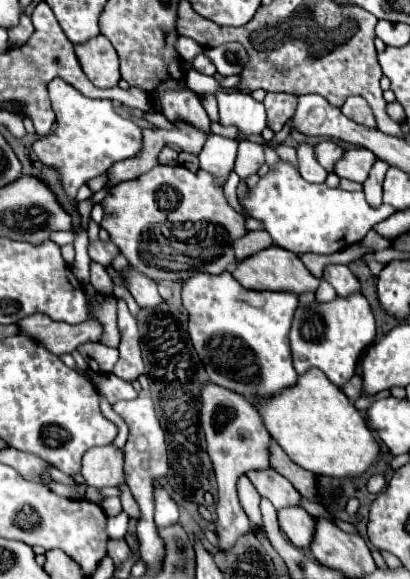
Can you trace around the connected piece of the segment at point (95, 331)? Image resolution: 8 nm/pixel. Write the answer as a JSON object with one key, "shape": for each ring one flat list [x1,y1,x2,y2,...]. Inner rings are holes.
{"shape":[[30,315,16,323,20,327,20,335,26,335,46,347,54,355,72,353,78,345,88,341,98,341,102,335,102,325,90,315,84,325,64,325,56,323,44,315]]}

